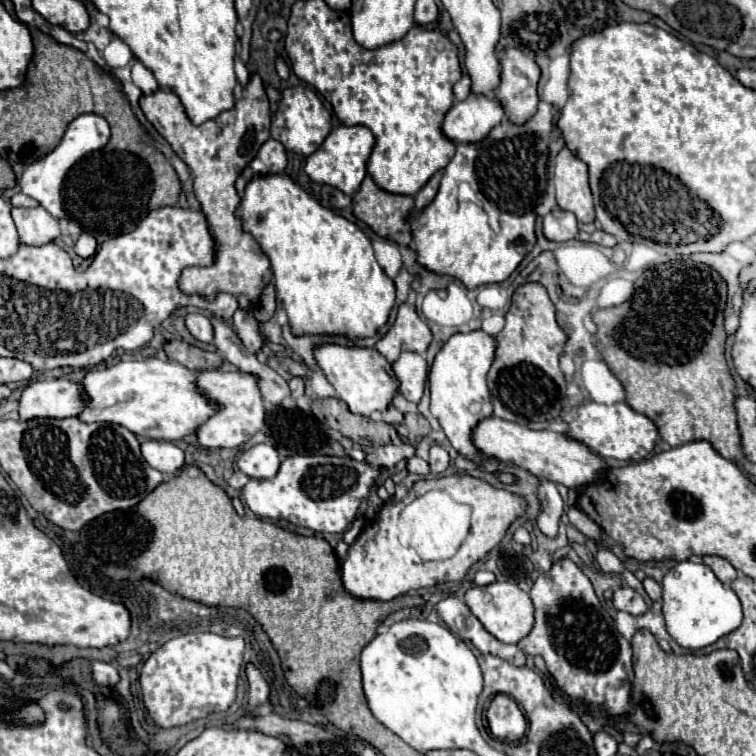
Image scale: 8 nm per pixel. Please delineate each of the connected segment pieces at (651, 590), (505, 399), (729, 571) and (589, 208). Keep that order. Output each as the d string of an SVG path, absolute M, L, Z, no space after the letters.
M646 579L646 581L642 581L644 583L644 589L646 589L646 593L650 595L650 599L652 601L660 601L662 599L662 587L654 581L654 579Z
M524 283L516 289L512 305L506 313L504 329L496 335L496 355L488 371L488 389L492 395L494 417L528 425L530 421L552 421L560 415L562 399L566 397L566 379L558 365L558 357L564 349L566 333L558 327L554 317L554 305L540 283Z
M708 555L708 557L704 557L702 561L704 561L704 565L708 565L710 569L714 569L714 575L716 575L722 583L726 583L726 581L734 581L734 579L736 579L736 569L734 569L726 559Z
M562 147L554 165L554 189L560 209L576 215L578 223L592 223L594 203L588 187L588 167Z

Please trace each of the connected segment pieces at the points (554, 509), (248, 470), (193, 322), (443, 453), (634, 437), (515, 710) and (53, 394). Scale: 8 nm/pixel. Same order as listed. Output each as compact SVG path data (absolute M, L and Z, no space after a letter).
M538 477L538 499L542 503L542 509L538 515L538 527L544 535L556 537L558 521L562 517L562 507L564 507L556 485L548 479Z
M260 443L238 457L238 469L250 479L272 479L278 473L280 457L272 445Z
M200 313L186 315L186 329L192 333L194 339L198 339L202 343L212 343L212 339L214 339L214 331L212 331L210 319L200 315Z
M432 446L429 452L428 463L431 473L444 472L450 464L450 456L446 450L439 446Z
M588 401L588 403L576 407L576 417L568 423L566 435L570 439L584 443L592 453L596 453L600 457L614 457L614 459L622 459L622 461L640 461L654 449L654 443L658 439L658 429L648 417L636 413L626 403L600 405L600 403Z
M498 693L486 711L490 733L508 743L518 743L526 735L526 719L524 713L512 697Z
M42 379L30 383L20 397L20 421L38 417L76 417L82 411L82 387L66 379Z

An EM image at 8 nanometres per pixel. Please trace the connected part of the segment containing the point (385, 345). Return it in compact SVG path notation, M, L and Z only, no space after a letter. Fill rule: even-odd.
M400 305L396 325L376 343L376 349L388 359L388 363L394 363L402 351L416 351L426 353L428 345L432 341L432 331L428 325L418 317L414 305Z

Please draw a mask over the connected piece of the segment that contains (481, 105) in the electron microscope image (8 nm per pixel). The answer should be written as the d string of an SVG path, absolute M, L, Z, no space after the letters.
M470 93L468 99L454 103L442 121L444 137L454 143L482 141L494 125L504 119L504 109L496 99Z

